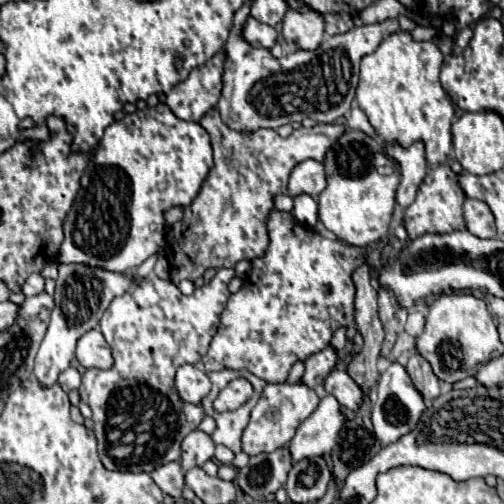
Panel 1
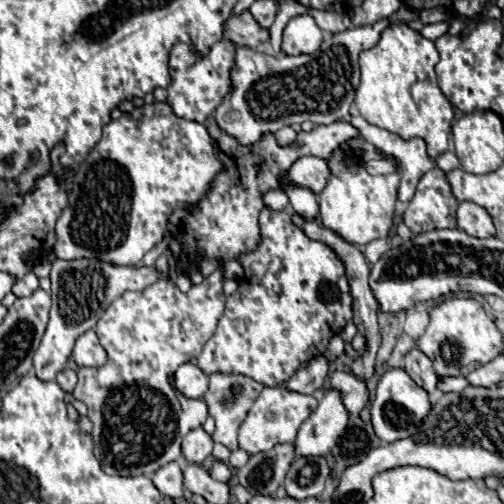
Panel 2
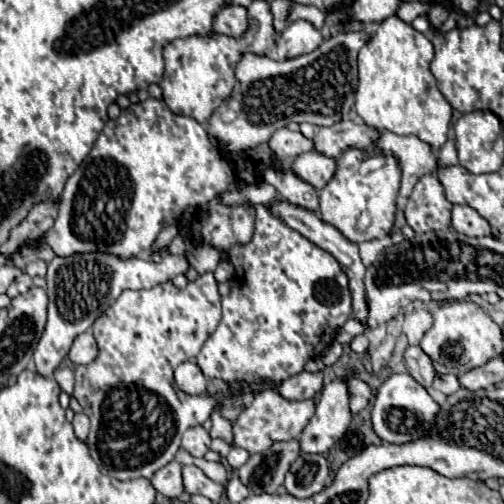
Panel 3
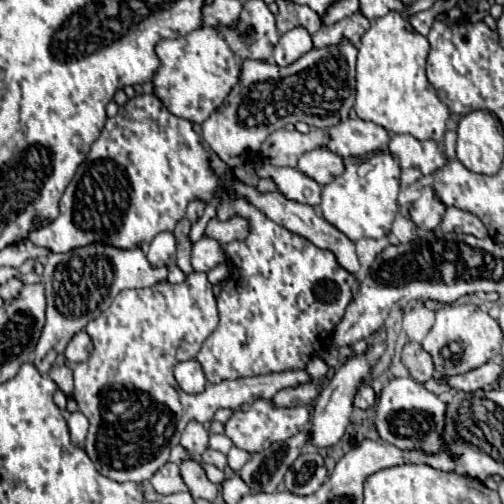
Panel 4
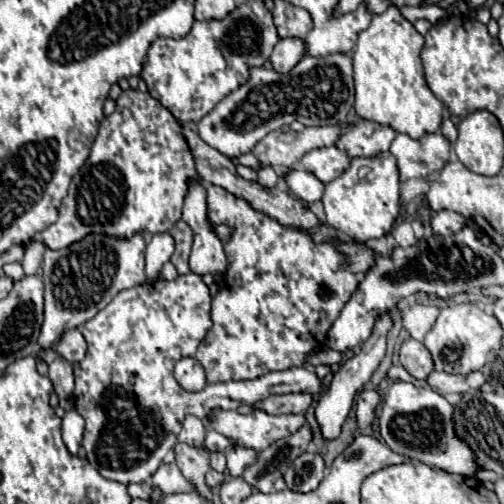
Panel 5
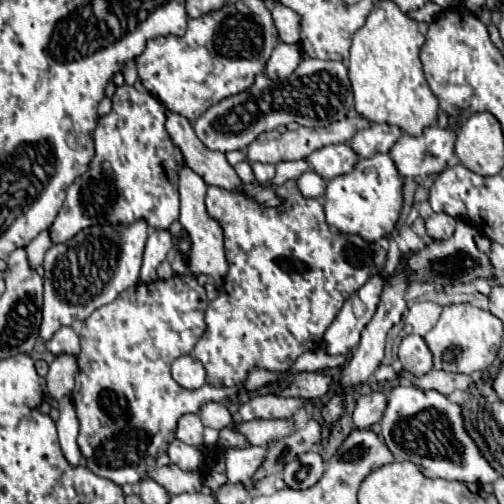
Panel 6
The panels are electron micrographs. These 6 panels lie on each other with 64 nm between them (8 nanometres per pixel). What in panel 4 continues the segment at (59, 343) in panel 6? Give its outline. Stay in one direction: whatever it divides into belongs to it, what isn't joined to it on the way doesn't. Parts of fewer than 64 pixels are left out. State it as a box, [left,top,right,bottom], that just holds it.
[64,330,92,364]

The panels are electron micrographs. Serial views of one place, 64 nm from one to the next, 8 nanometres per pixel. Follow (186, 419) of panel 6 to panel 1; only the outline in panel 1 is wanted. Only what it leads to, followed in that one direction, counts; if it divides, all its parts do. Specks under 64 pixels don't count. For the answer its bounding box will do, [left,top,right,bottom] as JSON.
[182,430,214,470]

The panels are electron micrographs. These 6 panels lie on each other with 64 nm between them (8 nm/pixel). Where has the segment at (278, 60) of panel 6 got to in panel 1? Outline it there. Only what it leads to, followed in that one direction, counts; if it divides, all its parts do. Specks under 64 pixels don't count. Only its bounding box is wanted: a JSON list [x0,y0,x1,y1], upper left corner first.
[280,10,324,50]

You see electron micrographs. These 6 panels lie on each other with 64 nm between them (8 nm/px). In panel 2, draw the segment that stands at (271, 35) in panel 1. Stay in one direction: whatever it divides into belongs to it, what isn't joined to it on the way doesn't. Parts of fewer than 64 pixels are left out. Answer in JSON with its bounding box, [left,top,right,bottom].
[224,10,270,48]

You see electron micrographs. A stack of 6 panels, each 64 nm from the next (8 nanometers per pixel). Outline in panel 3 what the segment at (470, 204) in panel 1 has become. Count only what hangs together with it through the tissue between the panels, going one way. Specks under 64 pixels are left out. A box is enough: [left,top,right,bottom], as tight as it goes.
[450,206,490,236]

